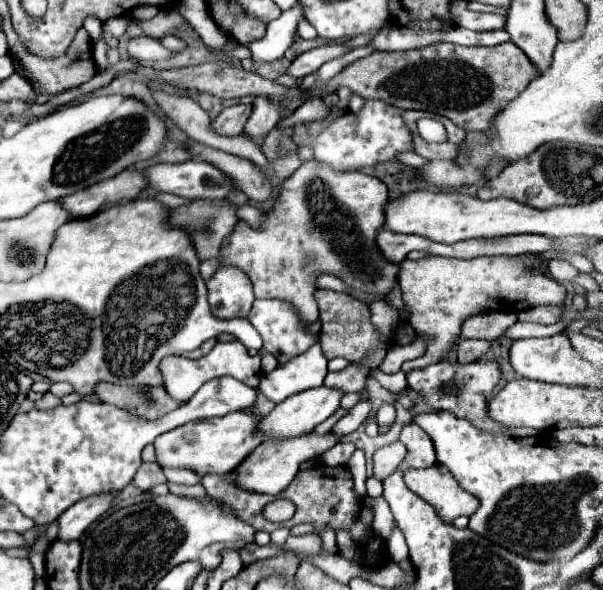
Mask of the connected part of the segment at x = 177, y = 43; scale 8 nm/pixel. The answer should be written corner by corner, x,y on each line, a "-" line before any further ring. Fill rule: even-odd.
172,34
161,38
160,41
164,47
175,52
182,52
182,50
188,46
188,44
186,44
186,40
182,40
182,38

